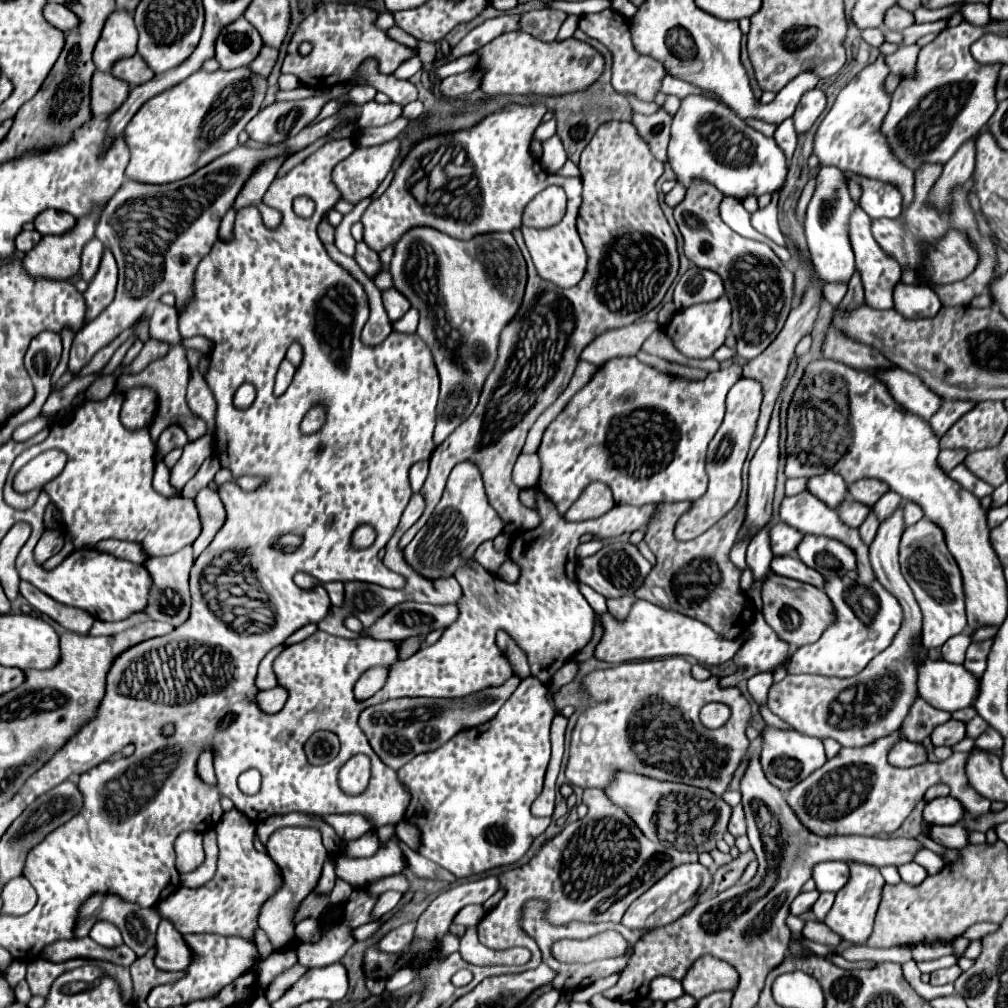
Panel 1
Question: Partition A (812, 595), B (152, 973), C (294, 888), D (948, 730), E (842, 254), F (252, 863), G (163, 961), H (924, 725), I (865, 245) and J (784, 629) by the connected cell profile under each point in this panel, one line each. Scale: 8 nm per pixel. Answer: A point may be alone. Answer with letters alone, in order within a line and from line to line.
A J
B
C
D
E
F
G
H
I

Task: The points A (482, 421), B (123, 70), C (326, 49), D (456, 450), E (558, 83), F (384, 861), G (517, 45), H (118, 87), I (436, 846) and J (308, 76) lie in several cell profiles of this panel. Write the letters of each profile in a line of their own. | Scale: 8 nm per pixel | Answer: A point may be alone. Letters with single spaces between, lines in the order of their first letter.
A D
B
C J
E G
F
H
I

